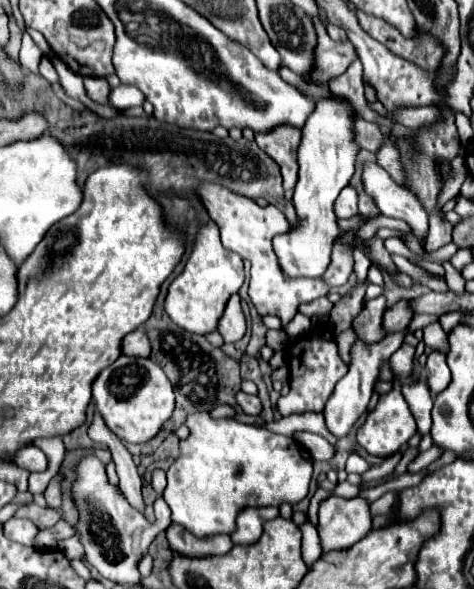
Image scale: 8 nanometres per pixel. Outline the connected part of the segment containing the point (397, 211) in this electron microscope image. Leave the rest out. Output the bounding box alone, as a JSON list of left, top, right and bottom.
[363,165,429,245]

